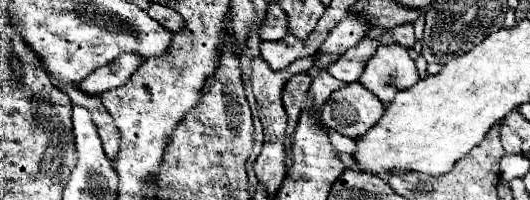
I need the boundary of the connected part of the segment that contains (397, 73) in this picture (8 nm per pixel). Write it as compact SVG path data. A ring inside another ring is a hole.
M382 44L368 60L360 84L376 94L384 104L390 104L396 92L412 88L420 80L414 60L400 44Z

